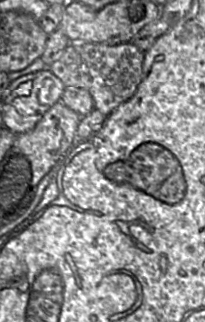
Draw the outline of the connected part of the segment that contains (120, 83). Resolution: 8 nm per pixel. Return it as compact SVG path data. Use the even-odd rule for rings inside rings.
M70 42L61 57L46 68L61 80L65 88L87 90L94 108L108 116L136 92L141 80L143 59L144 52L130 42L116 45Z

